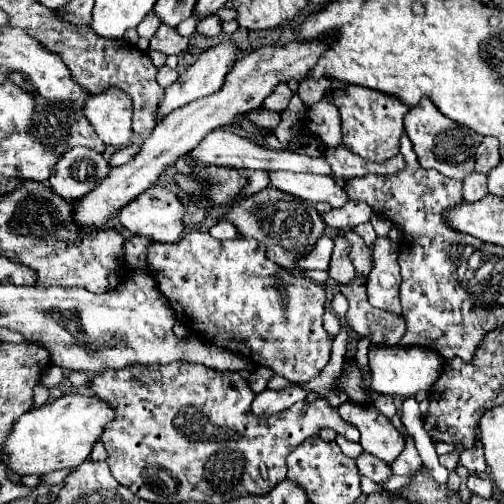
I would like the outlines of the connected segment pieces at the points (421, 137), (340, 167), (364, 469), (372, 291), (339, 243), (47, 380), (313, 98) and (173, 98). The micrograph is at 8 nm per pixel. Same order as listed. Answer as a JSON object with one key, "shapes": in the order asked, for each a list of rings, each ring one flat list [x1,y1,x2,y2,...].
{"shapes":[[[422,98,420,104,410,108,410,112,404,116,404,130,414,144,414,152,418,154,422,168,434,168,442,176,454,178,454,180,464,180,474,172,474,154,482,142,482,136,472,132,466,126,456,124,454,120,448,120,432,104,432,100]],[[342,144,332,148,332,150,324,150,324,156,328,160,328,164,332,166,332,172,336,178,356,178,356,176,364,176,364,174,396,174,402,170,404,166,404,156,398,154,396,158,390,158,388,162,368,162,364,158,360,158,358,154,352,154,352,150,344,148]],[[366,452,356,458,356,464,358,464,360,474,366,476,366,478,370,478,370,480,376,482,376,484,386,482,386,480,392,476,392,468,390,468,388,464,380,462,378,458,374,458,374,456,366,454]],[[378,238,372,248,372,270,368,274,368,302,374,308,400,312,400,272,398,272,398,246,388,238]],[[340,236,334,238,334,252,332,252,328,274,338,284,348,284,356,276,356,270,354,270,350,258,348,258,348,242]],[[50,366,50,368,44,372,44,376,40,378,40,386,54,388,54,386,58,386,58,382,62,380,62,376,64,376,64,372,62,372,58,366]],[[306,77,299,83,298,93,303,103,309,107,319,102,329,88,338,89,345,88,346,86,348,84,337,80]],[[222,42,222,44,214,46,214,48,208,48,208,50,200,52,200,56,194,60,194,64,190,64,180,74,180,78,170,88,166,88,166,94,164,94,164,98,162,98,162,102,158,106,158,114,166,116,172,110,176,110,180,106,186,106,188,102,192,102,196,98,202,98,202,96,208,96,208,94,214,94,216,90,220,90,228,70,232,70,232,64,236,62,236,56,238,56,238,46,232,44,232,42]]]}

